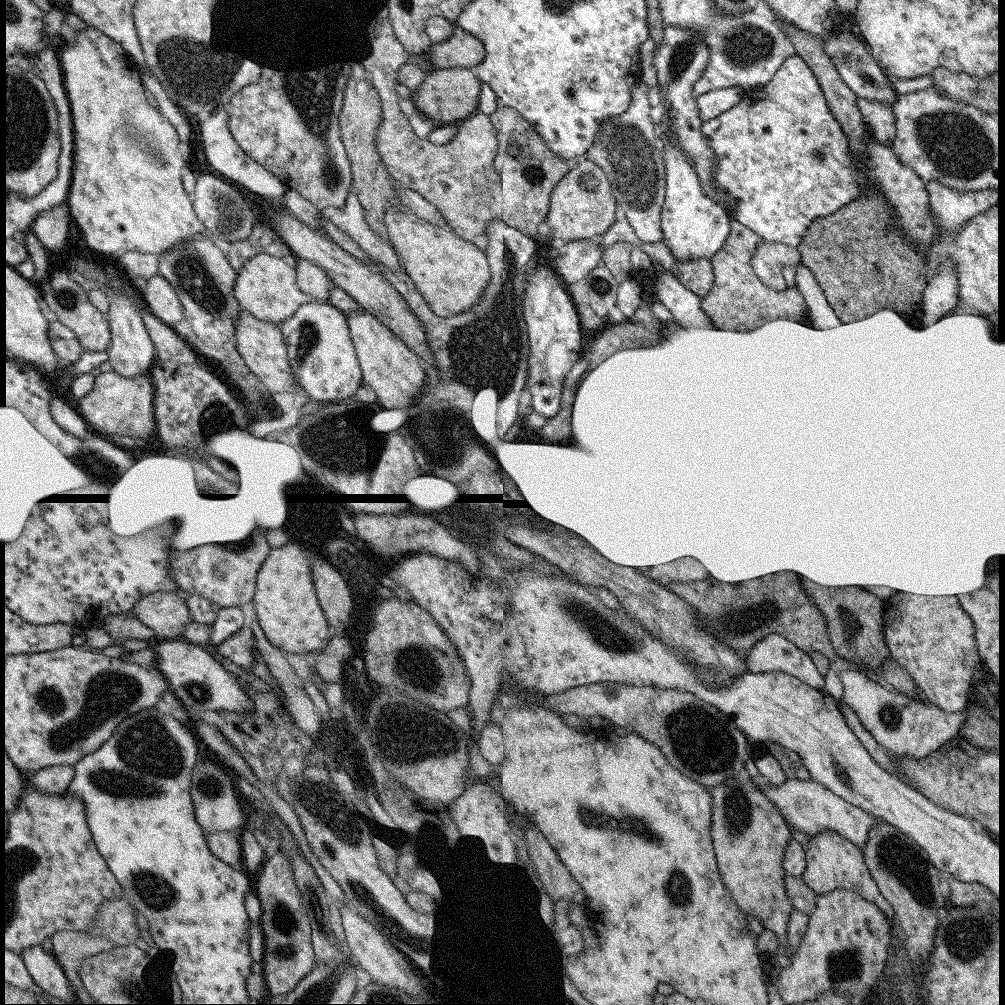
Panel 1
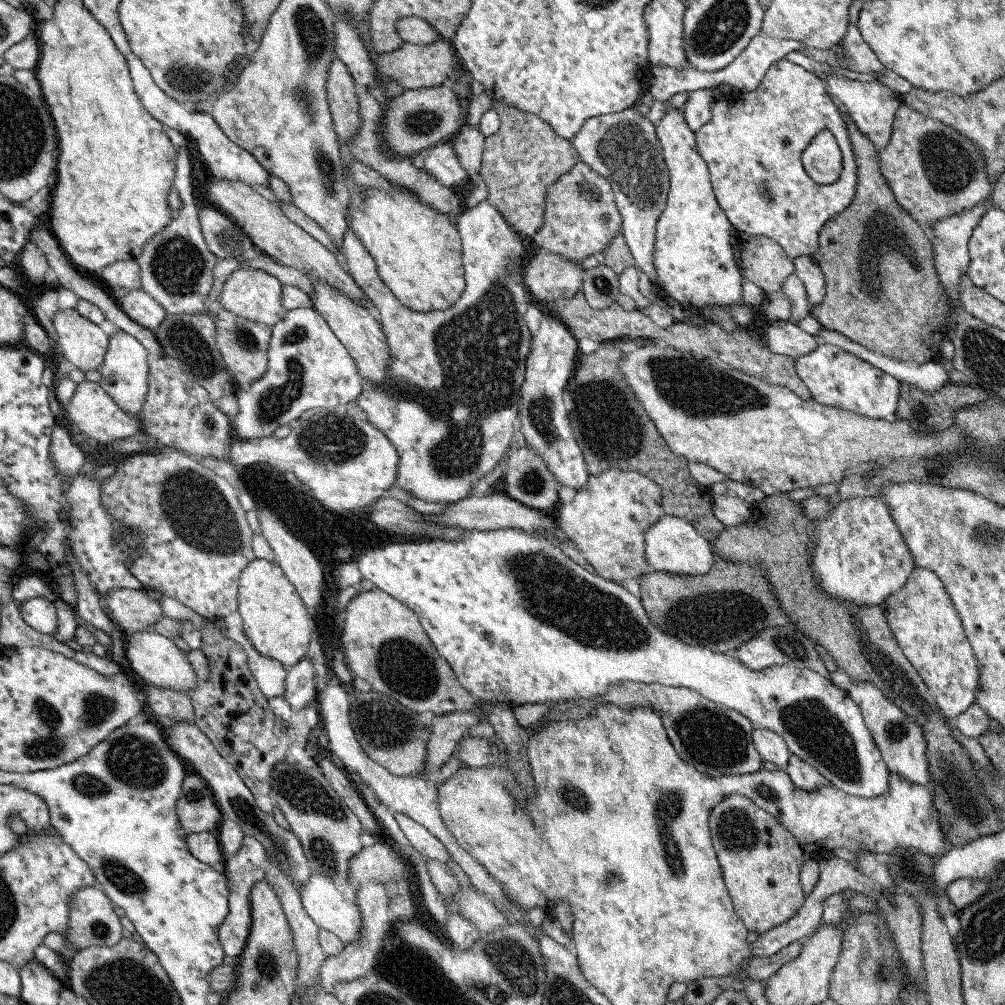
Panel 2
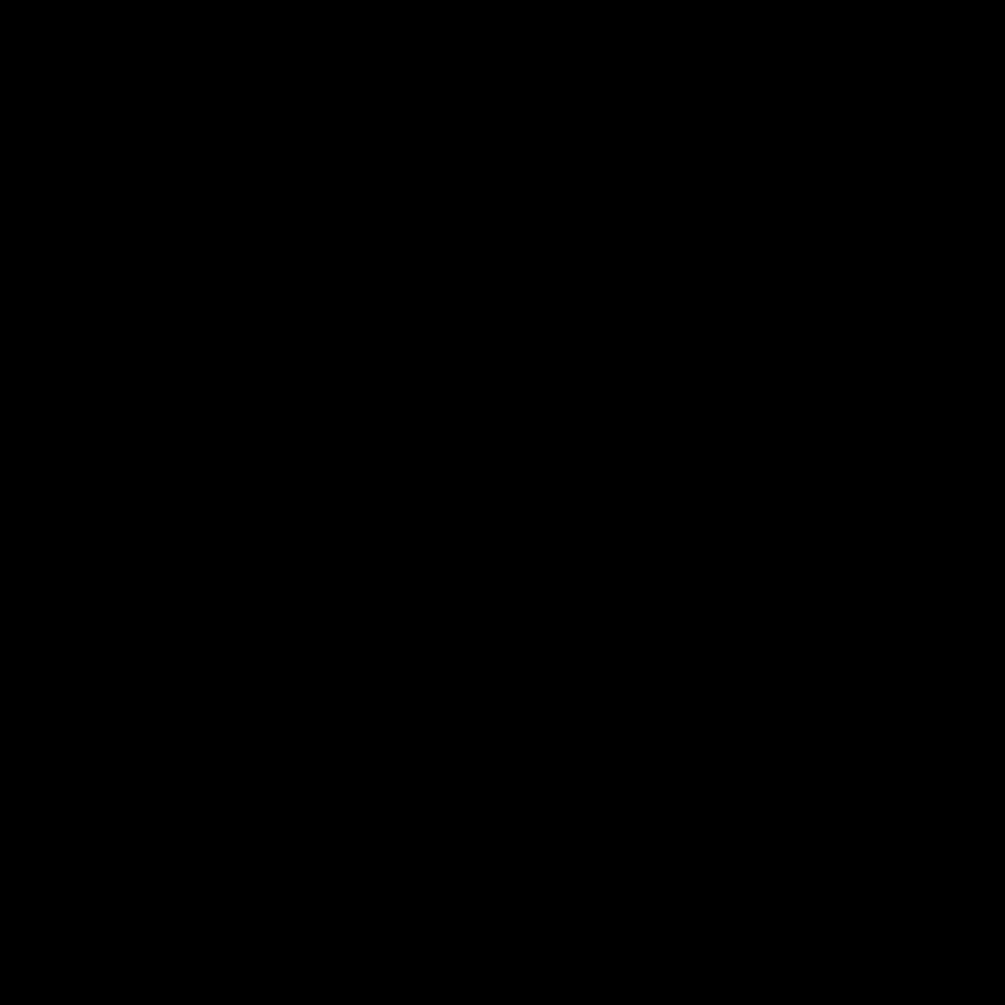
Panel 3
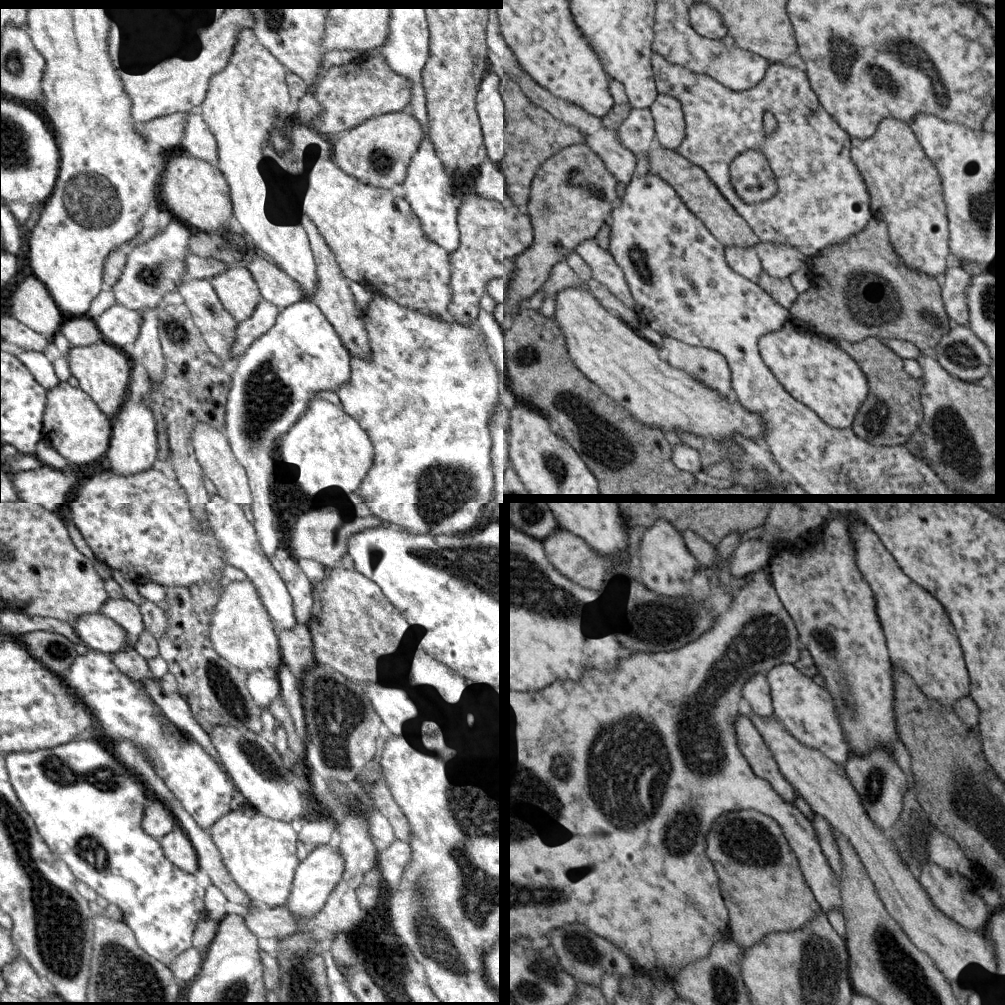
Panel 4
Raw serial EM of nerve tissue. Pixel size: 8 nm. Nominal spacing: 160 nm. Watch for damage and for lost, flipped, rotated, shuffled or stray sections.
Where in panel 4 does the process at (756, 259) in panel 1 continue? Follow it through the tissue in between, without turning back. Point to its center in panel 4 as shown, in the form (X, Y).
(702, 198)

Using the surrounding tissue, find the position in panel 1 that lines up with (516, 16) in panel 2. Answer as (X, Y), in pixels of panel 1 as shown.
(508, 13)

